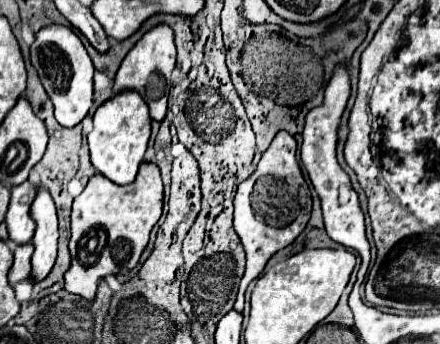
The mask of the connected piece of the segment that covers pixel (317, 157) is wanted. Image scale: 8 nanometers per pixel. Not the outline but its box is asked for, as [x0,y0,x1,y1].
[301,68,369,270]

